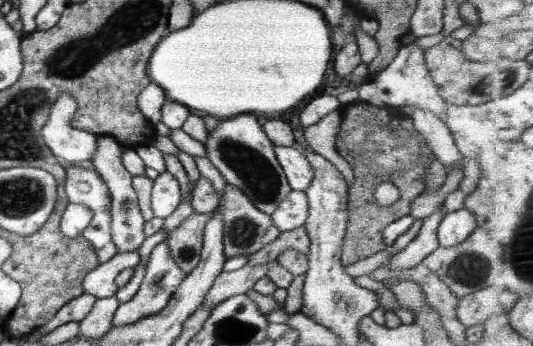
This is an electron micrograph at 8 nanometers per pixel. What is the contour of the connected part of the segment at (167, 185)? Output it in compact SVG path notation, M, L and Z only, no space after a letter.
M165 171L154 178L151 195L151 209L155 217L165 219L180 205L181 188L173 175Z

